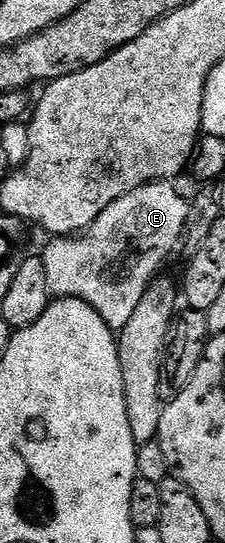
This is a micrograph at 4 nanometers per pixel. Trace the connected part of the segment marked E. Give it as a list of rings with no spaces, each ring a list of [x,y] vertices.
[[[155,182],[153,184],[140,184],[133,188],[128,194],[124,194],[120,198],[116,198],[116,202],[112,202],[112,206],[108,206],[108,210],[104,210],[100,214],[100,218],[96,218],[96,222],[92,222],[92,226],[85,232],[71,236],[69,238],[54,238],[49,241],[50,245],[40,252],[42,261],[44,262],[44,270],[48,273],[48,286],[51,293],[58,298],[69,298],[72,300],[83,300],[88,306],[92,306],[92,310],[96,310],[96,314],[100,314],[100,318],[104,318],[104,322],[112,329],[120,330],[124,326],[128,326],[128,318],[132,318],[132,314],[136,310],[136,306],[140,306],[140,298],[144,298],[144,294],[148,290],[148,286],[154,280],[157,280],[162,268],[166,264],[166,259],[174,252],[174,247],[179,247],[180,241],[183,239],[186,223],[188,222],[188,210],[190,205],[187,197],[182,197],[170,182]]]

